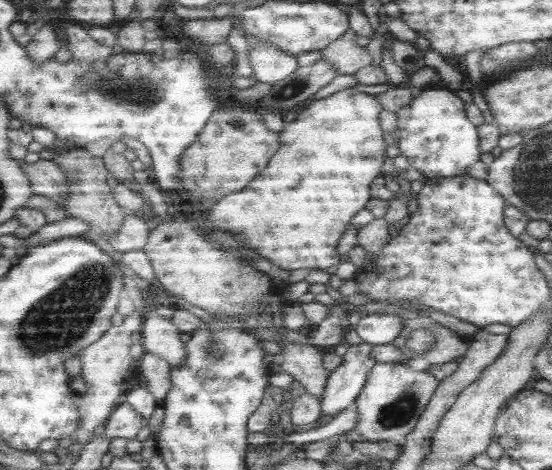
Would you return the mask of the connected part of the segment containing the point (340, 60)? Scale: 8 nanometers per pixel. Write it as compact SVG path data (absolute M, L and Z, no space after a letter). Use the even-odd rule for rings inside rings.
M349 29L341 38L322 50L322 58L329 61L341 75L354 76L355 72L373 62L373 56L367 49L355 43L356 35L355 31Z

